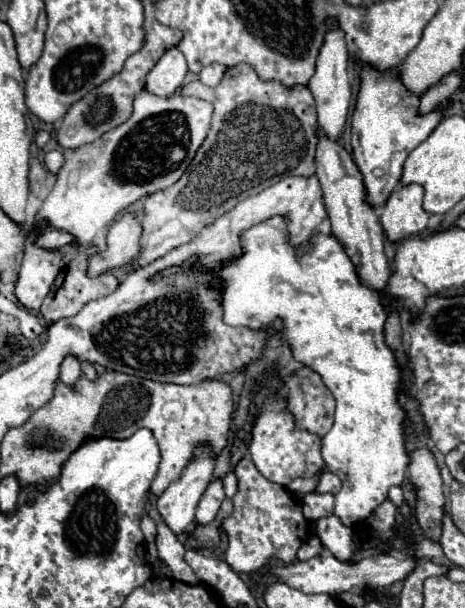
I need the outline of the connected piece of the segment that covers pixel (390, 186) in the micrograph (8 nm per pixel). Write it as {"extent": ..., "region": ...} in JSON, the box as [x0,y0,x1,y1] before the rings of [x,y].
{"extent":[352,64,442,208],"region":[[[364,64],[360,72],[360,92],[358,102],[352,114],[352,154],[354,162],[358,164],[364,186],[366,186],[366,200],[374,208],[382,206],[384,200],[392,194],[402,178],[402,166],[406,156],[426,140],[432,130],[442,120],[442,106],[436,106],[432,112],[422,114],[418,110],[420,96],[412,94],[400,82],[396,70],[380,72],[368,64]]]}

